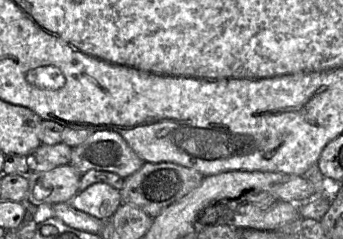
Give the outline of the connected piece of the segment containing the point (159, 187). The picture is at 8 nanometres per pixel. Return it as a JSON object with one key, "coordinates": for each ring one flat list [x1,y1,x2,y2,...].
{"coordinates":[[145,162,140,169,124,178,124,185,120,190,122,203,135,205,154,218,166,207,196,189,203,179,200,172,176,163]]}

